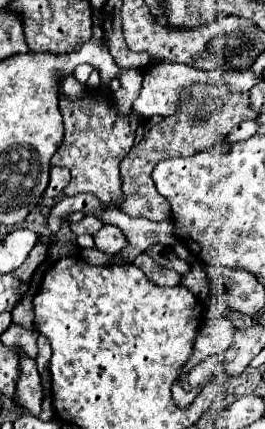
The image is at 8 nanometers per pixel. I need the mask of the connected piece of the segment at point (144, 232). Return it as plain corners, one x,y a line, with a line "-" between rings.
103,209
93,213
97,219
101,219
105,225
115,225
123,231
127,237
127,247
119,251
113,257
111,265
121,265
121,263
131,263
139,253
143,253
147,247
161,243
161,245
173,245
177,239
173,235
173,223
171,219
167,221
147,221
147,219
135,219
125,215
119,209

